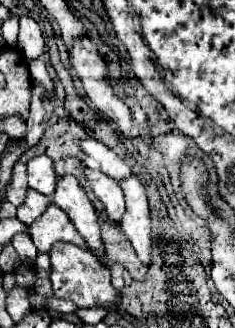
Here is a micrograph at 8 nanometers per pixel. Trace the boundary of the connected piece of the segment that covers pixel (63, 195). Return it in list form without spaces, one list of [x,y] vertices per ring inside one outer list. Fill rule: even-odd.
[[[65,175],[57,181],[57,189],[53,193],[53,203],[69,215],[75,229],[85,239],[89,251],[95,257],[103,257],[105,247],[103,247],[101,231],[99,231],[99,217],[87,197],[87,193],[83,191],[83,187],[77,183],[77,179],[73,175]]]

